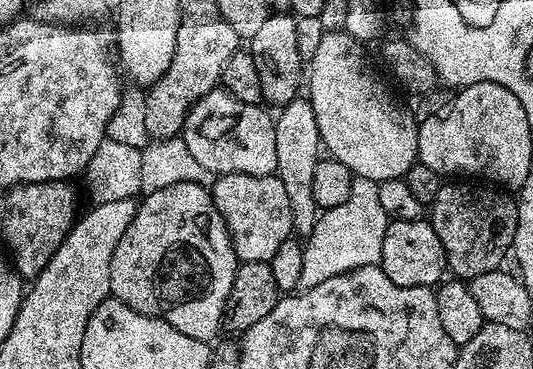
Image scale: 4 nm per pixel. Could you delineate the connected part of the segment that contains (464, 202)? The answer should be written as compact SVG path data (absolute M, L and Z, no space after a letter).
M456 182L441 183L437 196L430 205L430 222L434 226L434 234L438 234L438 242L442 242L446 268L453 277L465 282L473 280L478 274L497 271L504 260L504 255L509 255L512 243L516 237L516 213L517 201L512 200L507 191L497 190L492 186L479 188L476 182L460 182L464 184L452 184Z

